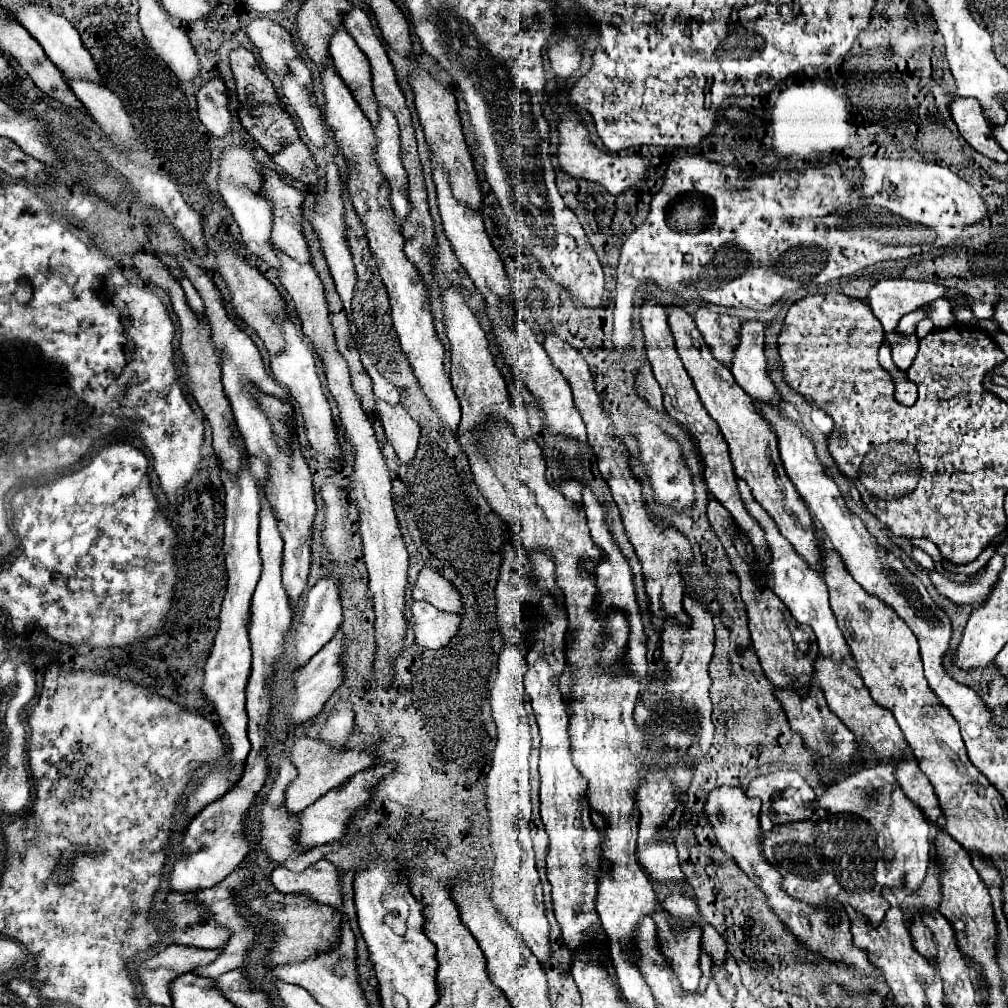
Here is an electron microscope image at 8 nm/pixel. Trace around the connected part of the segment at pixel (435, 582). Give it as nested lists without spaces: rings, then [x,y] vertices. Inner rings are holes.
[[[432,568],[420,570],[420,576],[412,588],[412,598],[424,600],[424,602],[428,602],[434,608],[444,610],[444,612],[460,614],[464,610],[462,598],[456,592],[456,588],[446,578],[442,578],[438,572],[434,572]]]

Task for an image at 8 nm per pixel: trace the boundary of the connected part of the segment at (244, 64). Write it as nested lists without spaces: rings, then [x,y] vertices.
[[[236,48],[230,52],[230,70],[234,74],[236,96],[242,104],[280,104],[272,82],[264,76],[256,58],[246,48]]]

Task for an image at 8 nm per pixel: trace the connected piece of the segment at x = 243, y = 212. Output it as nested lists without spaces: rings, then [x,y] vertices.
[[[218,178],[218,192],[232,212],[246,248],[266,260],[270,268],[276,268],[276,256],[268,244],[272,230],[272,206],[268,206],[268,200],[222,178]]]

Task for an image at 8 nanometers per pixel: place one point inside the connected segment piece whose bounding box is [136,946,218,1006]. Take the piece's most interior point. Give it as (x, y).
(154, 972)

